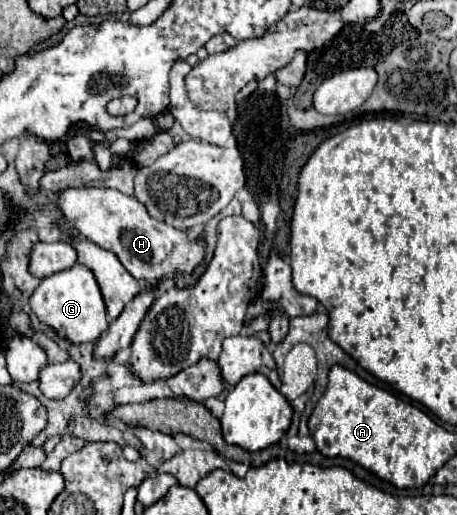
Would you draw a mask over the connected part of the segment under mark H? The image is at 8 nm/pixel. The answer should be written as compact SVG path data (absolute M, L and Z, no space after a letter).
M69 188L61 192L59 208L79 234L99 244L101 248L115 252L127 272L143 282L147 290L157 290L167 280L177 280L181 274L193 274L197 264L201 264L205 258L207 242L203 236L189 238L187 230L179 230L161 220L155 220L149 216L145 204L141 204L135 196L121 194L119 190Z

